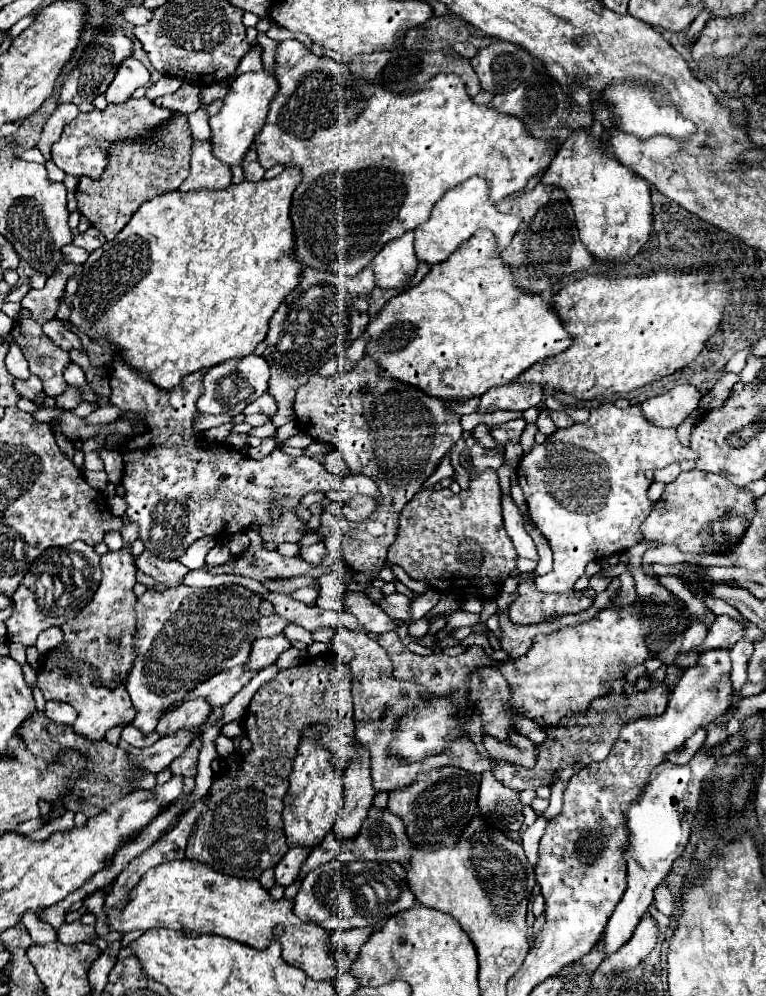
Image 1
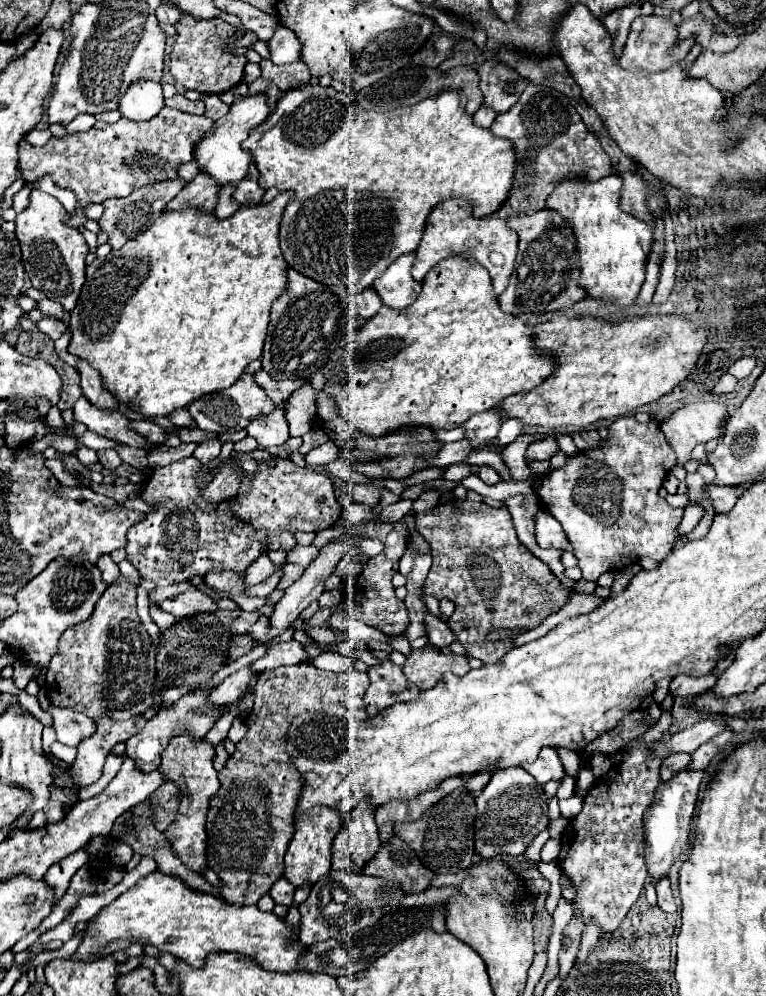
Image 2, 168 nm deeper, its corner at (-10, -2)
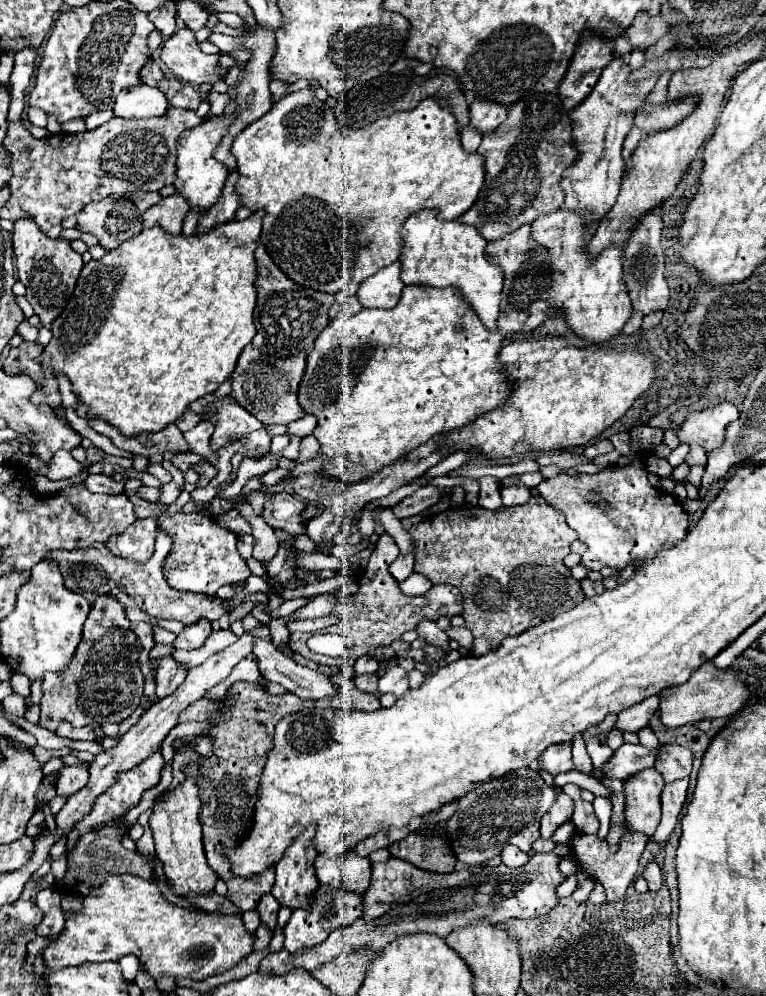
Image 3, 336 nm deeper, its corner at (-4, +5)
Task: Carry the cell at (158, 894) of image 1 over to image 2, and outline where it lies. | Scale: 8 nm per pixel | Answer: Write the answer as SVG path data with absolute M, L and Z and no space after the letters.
M155 869L101 909L89 923L73 959L91 961L125 949L129 943L151 943L161 951L185 959L191 967L203 967L205 957L213 951L233 951L255 959L269 971L295 973L299 971L299 957L307 951L307 945L297 937L299 927L289 925L275 913L265 913L257 905L231 905L223 897L195 891L179 881L179 877L167 877L167 873Z

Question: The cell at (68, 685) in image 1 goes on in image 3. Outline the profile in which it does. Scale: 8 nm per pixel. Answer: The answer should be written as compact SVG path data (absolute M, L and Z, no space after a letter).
M63 766L57 780L57 794L69 798L77 790L81 790L87 780L89 780L89 772L85 766Z

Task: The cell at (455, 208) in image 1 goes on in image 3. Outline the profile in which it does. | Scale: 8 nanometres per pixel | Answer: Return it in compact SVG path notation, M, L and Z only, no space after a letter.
M421 210L403 224L401 230L403 250L399 256L401 262L401 280L407 286L439 286L455 288L465 298L465 302L475 310L487 330L497 330L499 300L503 288L501 268L489 262L485 256L487 240L481 234L463 222L437 220L437 210Z

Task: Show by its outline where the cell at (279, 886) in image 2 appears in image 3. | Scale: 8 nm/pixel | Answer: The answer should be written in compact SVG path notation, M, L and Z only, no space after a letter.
M263 896L261 902L259 902L259 906L257 906L257 912L261 916L261 924L265 924L271 932L275 932L279 902L273 896Z

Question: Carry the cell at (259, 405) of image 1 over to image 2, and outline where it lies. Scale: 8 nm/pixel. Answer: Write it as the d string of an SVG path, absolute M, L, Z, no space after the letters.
M273 409L269 415L255 417L251 425L247 425L247 433L261 443L261 447L271 447L271 445L281 445L289 439L289 429L287 429L287 419L283 409Z

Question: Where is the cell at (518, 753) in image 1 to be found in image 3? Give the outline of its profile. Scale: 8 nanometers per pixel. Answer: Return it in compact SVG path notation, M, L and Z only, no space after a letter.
M565 742L561 746L549 746L537 762L541 762L543 768L547 772L551 772L553 776L557 776L561 772L575 770L575 764L571 760L571 742L569 744Z

